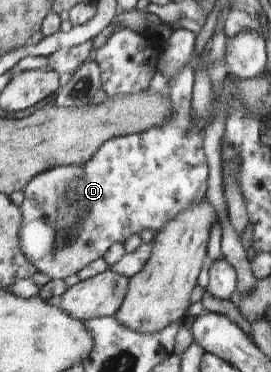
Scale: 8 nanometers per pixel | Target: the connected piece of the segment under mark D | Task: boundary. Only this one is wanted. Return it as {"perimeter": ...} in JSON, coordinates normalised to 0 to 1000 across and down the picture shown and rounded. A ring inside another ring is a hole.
{"perimeter":[[[712,172],[683,175],[649,202],[627,210],[613,250],[635,274],[635,306],[598,341],[568,339],[524,358],[461,363],[458,368],[417,368],[387,379],[369,392],[365,409],[351,414],[336,433],[317,435],[310,444],[295,444],[292,449],[284,444],[225,444],[203,454],[181,454],[162,465],[140,468],[133,476],[122,476],[114,489],[103,489],[103,500],[85,508],[89,538],[74,551],[74,562],[89,567],[89,597],[77,605],[77,672],[89,672],[92,688],[103,691],[107,704],[122,707],[137,728],[173,737],[188,750],[236,750],[255,739],[284,737],[321,710],[336,710],[343,699],[387,688],[410,661],[454,653],[483,629],[517,629],[524,618],[561,618],[565,626],[576,626],[675,562],[694,562],[712,546],[756,538],[768,478],[764,430],[749,409],[742,339],[727,341],[708,325],[712,301],[701,290],[716,228],[716,185],[720,175]]]}

